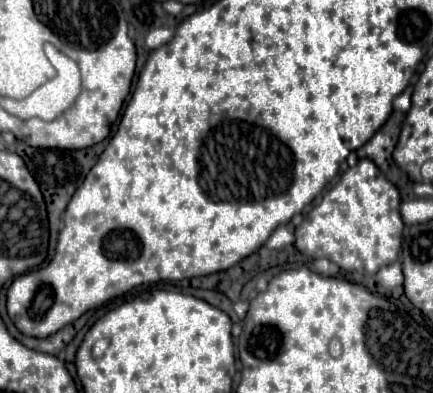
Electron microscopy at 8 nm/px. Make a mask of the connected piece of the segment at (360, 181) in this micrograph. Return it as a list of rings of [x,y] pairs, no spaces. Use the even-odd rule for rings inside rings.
[[[370,158],[358,160],[354,168],[348,168],[340,182],[322,198],[318,206],[304,218],[304,222],[296,228],[296,248],[312,258],[328,258],[338,264],[346,272],[368,272],[376,274],[382,266],[388,266],[400,258],[402,246],[402,230],[404,222],[400,216],[400,192],[398,188],[386,180],[386,176],[378,170],[378,166]]]

